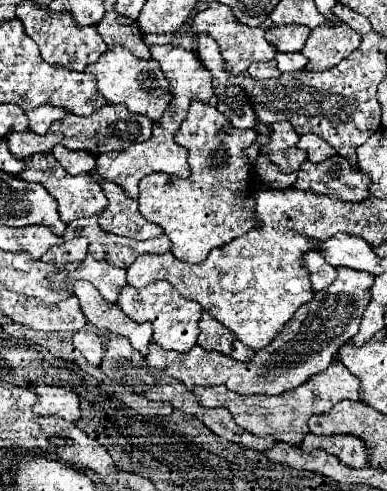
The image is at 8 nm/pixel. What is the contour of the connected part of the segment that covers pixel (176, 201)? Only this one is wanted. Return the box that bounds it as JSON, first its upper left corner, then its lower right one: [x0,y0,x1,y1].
[140,102,260,264]

